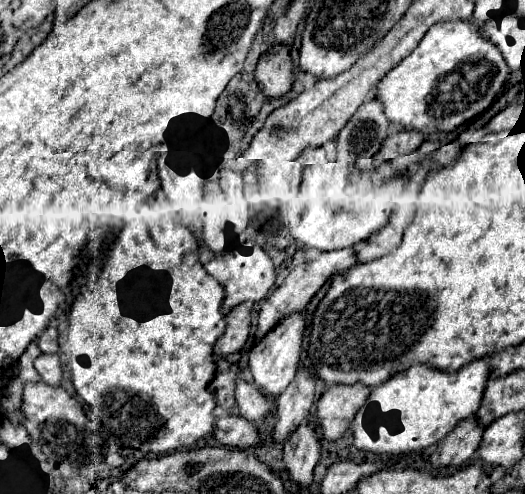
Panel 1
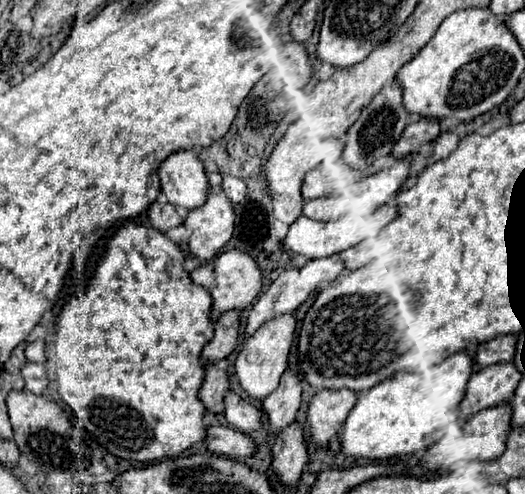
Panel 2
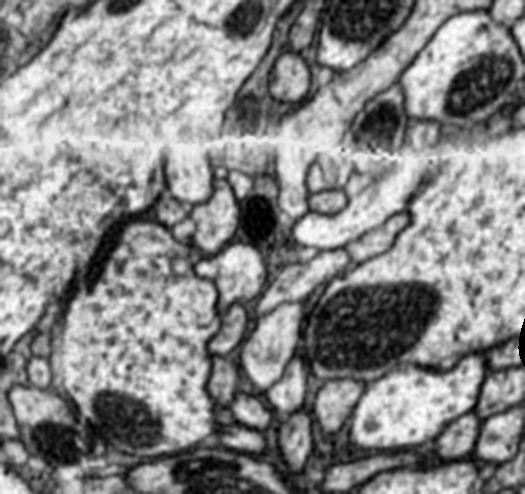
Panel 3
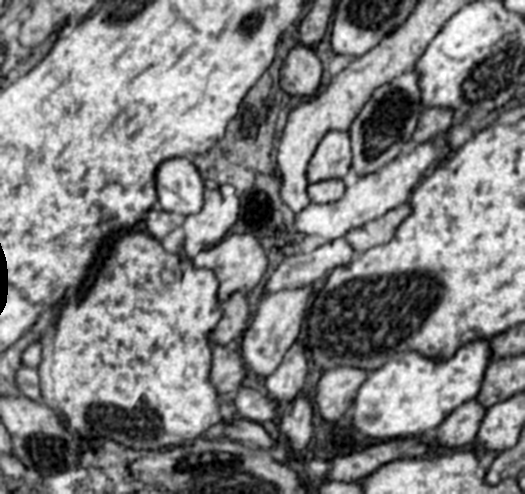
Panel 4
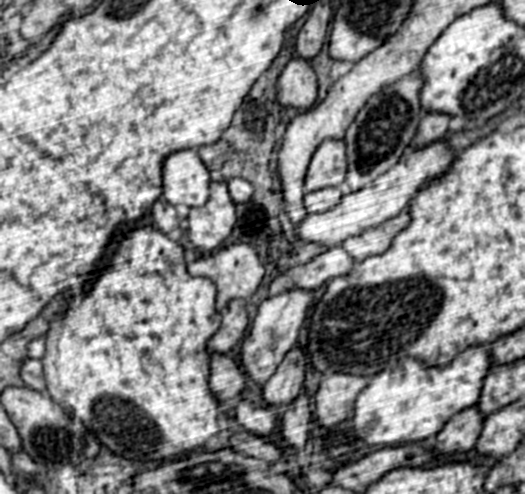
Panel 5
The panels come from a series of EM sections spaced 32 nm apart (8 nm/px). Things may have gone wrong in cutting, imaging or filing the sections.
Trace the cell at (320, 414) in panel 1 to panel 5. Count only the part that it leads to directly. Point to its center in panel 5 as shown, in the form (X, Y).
(336, 399)

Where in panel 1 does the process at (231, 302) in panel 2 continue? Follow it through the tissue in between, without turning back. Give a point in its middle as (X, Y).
(247, 274)

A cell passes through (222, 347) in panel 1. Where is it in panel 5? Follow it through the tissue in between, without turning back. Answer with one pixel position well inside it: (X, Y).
(232, 328)

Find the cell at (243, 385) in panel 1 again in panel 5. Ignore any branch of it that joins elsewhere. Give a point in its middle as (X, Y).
(257, 421)

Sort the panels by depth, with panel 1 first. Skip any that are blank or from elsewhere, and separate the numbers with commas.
1, 2, 3, 4, 5

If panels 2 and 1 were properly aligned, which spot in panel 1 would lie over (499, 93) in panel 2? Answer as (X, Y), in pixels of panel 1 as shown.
(484, 100)

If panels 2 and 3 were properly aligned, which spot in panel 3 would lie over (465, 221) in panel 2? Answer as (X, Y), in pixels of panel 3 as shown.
(474, 227)

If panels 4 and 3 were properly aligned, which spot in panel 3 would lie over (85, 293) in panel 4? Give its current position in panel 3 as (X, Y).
(95, 284)

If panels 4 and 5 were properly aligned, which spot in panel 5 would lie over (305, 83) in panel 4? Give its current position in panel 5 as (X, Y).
(301, 92)

